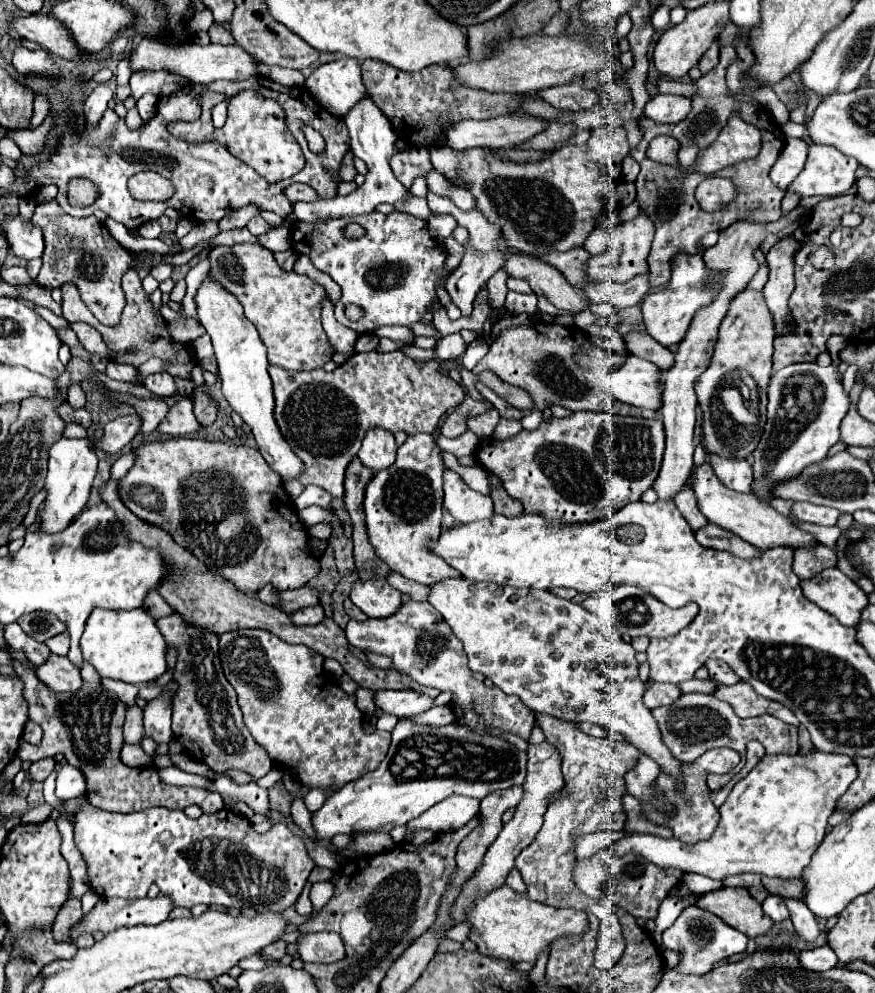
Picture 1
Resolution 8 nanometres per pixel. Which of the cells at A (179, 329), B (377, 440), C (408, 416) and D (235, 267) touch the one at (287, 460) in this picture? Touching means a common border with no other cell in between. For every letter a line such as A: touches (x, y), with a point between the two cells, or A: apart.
A: touches (201, 324)
B: apart
C: touches (280, 430)
D: touches (243, 314)

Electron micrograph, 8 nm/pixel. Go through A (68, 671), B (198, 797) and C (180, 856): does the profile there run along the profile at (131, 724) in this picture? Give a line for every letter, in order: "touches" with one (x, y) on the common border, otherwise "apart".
A: apart
B: touches (123, 725)
C: apart

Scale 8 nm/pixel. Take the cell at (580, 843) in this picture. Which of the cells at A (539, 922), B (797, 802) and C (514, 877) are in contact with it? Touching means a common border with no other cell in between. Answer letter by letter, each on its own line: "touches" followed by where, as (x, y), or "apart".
A: apart
B: touches (623, 838)
C: apart

